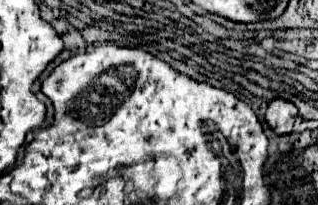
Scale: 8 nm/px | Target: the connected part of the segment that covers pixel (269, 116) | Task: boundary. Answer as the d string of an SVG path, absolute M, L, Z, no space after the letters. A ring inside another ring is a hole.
M274 98L266 110L266 122L276 134L292 132L292 124L296 116L298 116L298 108L284 98Z

